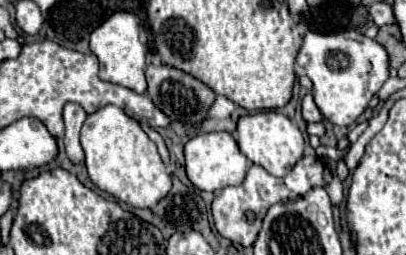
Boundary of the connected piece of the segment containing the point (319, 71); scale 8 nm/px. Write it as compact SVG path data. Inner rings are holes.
M305 32L303 46L297 54L297 64L313 82L313 98L323 118L333 126L353 124L369 106L369 100L379 92L389 78L389 58L381 44L371 38L355 40L351 32L317 34Z

